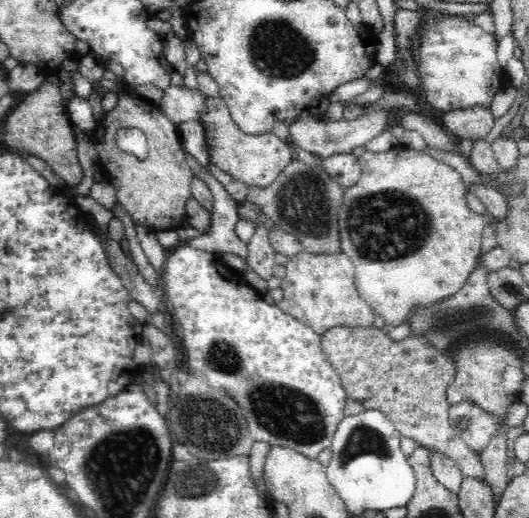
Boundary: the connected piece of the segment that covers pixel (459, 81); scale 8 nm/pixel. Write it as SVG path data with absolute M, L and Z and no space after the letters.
M429 16L423 22L419 44L419 76L427 94L427 102L445 112L467 108L489 108L499 90L509 86L503 68L497 62L497 46L493 34L457 16Z

